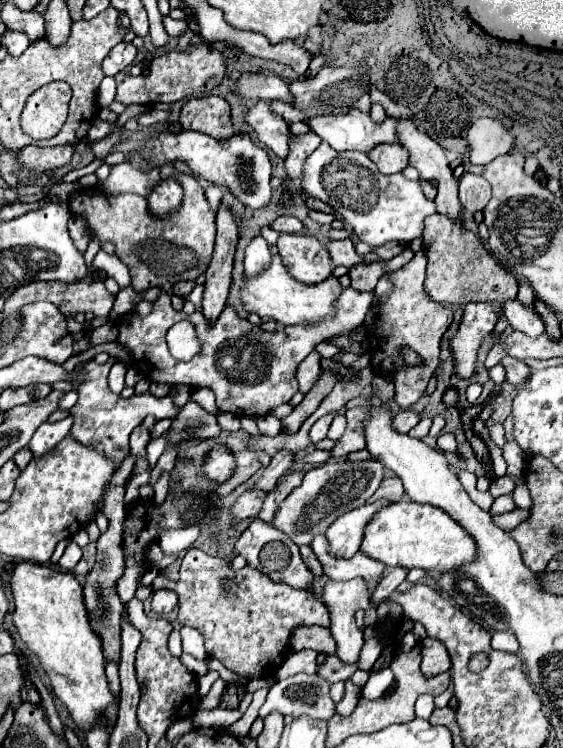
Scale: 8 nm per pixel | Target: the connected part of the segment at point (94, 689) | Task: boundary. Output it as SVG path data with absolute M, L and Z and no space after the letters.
M19 562L15 564L9 586L15 600L13 624L21 640L37 656L51 680L55 696L67 706L75 724L89 732L91 724L113 700L113 694L105 678L101 640L87 620L81 584L71 572L53 572L35 562Z

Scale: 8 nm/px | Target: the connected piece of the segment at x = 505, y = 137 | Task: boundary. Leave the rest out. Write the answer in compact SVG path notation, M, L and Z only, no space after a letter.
M479 118L467 132L469 142L469 162L471 164L489 164L497 156L503 156L511 150L513 138L503 128L499 120Z

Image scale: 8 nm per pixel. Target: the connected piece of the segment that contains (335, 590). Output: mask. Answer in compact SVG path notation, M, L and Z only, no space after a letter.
M355 578L355 580L349 580L349 582L329 580L325 584L325 590L323 590L323 602L331 612L331 634L337 642L335 654L345 664L355 664L359 660L359 652L361 652L361 646L363 646L363 632L355 626L355 616L353 616L355 610L359 610L359 608L364 610L364 627L375 624L378 620L376 608L373 608L369 602L369 590L367 590L365 580L361 580L361 578Z

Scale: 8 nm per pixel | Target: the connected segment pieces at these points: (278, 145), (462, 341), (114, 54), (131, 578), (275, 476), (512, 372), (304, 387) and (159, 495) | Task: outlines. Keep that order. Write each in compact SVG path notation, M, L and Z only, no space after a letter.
M261 100L255 108L251 108L245 120L259 134L259 142L271 148L279 158L289 154L289 124L281 116L271 114L267 100Z
M467 304L465 314L459 326L459 332L451 340L451 348L457 360L457 374L459 378L471 378L475 372L477 350L483 338L495 328L497 312L491 304Z
M121 42L121 44L117 44L117 46L107 54L107 58L103 60L103 72L105 72L107 76L115 76L115 74L127 70L127 68L133 64L135 56L137 56L137 48L135 48L133 44Z
M131 556L125 558L125 562L127 562L127 568L125 568L125 574L117 582L117 592L119 592L119 598L127 604L135 596L135 590L139 584L139 580L137 580L139 570L137 570L137 562Z
M281 450L273 456L271 464L263 470L261 478L251 486L251 490L261 490L261 492L271 492L277 484L277 480L289 472L293 464L293 452L287 452L287 450Z
M503 356L503 358L501 358L501 364L505 366L507 382L513 384L513 386L523 384L523 382L529 378L529 374L531 374L531 368L529 368L525 362L521 362L521 360L513 358L513 356Z
M313 350L297 369L297 380L299 391L307 394L318 380L322 368L320 364L321 355Z
M165 472L165 474L161 474L161 476L157 478L157 482L153 484L153 490L155 490L153 500L155 500L155 502L163 502L163 500L165 500L165 496L167 496L167 488L169 488L167 480L169 480L169 474Z

